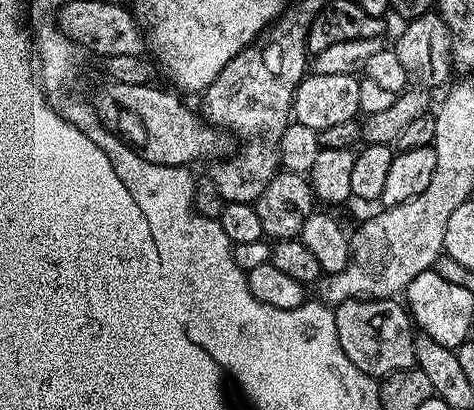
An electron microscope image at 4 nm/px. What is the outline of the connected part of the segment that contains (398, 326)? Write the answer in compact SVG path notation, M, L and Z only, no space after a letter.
M397 299L346 300L334 308L334 317L336 318L336 338L340 338L340 346L344 350L344 354L348 354L352 366L364 370L364 374L375 378L385 378L394 372L415 367L414 337L416 325L409 311Z

